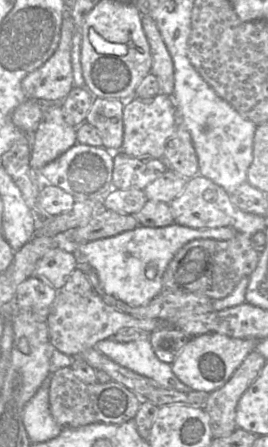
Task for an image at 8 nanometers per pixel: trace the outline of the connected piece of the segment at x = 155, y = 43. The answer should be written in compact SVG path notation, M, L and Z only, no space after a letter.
M142 16L142 25L152 54L151 73L157 77L160 94L171 96L174 91L174 65L155 20Z

